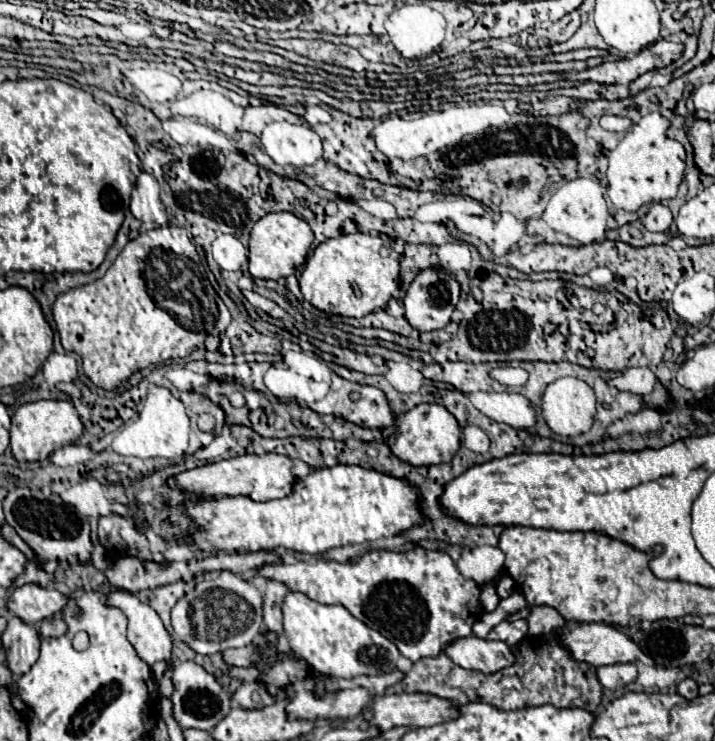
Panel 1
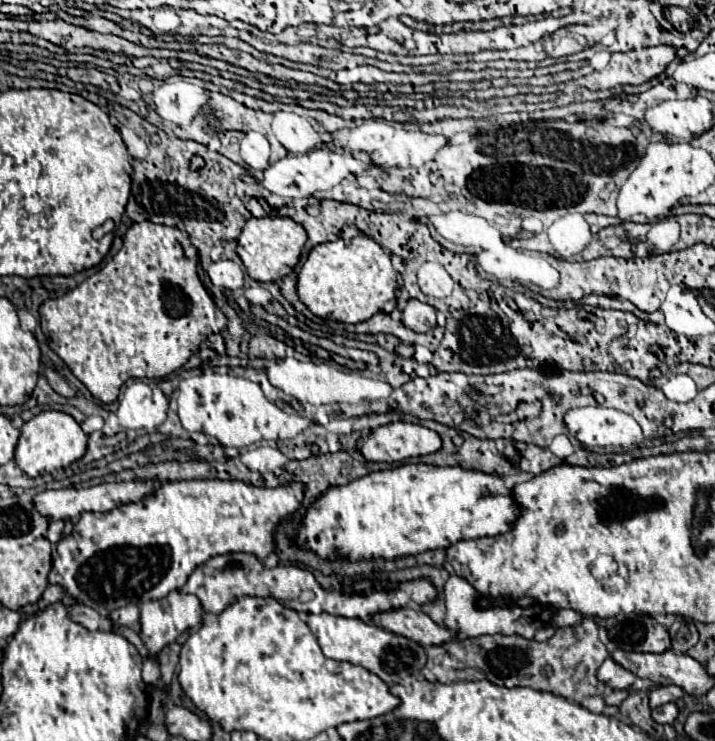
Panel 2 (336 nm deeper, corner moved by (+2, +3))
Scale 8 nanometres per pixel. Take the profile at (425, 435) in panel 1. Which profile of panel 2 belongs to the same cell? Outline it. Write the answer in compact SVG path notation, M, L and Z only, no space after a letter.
M397 421L373 429L363 441L361 455L367 461L397 463L409 457L435 453L437 449L441 449L441 439L437 433L415 423Z

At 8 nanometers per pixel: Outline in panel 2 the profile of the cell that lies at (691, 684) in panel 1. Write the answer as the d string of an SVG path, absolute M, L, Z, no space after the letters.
M667 703L667 705L661 705L661 707L653 709L653 711L651 711L651 717L653 717L655 723L665 725L665 723L673 723L675 717L677 717L677 713L679 713L679 711L677 711L677 705L675 705L675 703Z

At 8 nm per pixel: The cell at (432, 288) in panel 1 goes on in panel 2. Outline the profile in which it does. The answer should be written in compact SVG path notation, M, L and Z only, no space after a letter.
M411 299L403 309L403 325L415 333L427 333L435 327L435 309L427 303Z

